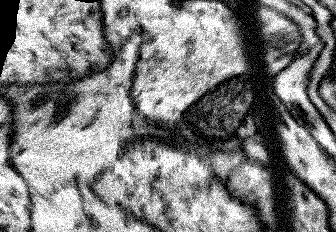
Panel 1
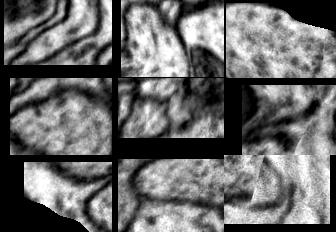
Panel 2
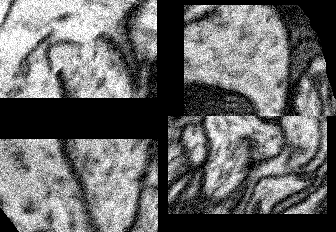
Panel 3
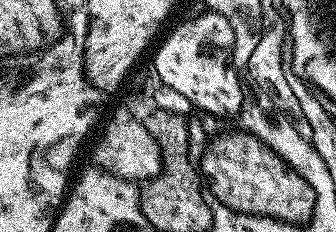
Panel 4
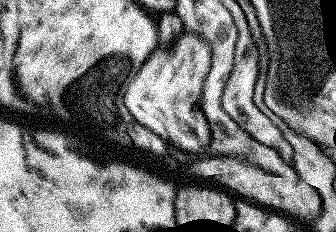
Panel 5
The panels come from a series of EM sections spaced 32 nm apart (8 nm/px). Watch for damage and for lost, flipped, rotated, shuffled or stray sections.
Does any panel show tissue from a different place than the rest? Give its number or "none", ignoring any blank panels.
none

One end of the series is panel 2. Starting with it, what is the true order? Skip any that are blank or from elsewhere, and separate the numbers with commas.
2, 5, 3, 4, 1

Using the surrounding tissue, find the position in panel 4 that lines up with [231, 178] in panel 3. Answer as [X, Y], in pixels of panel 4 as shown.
[226, 88]

